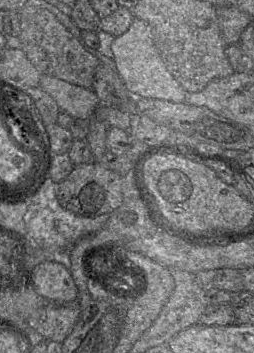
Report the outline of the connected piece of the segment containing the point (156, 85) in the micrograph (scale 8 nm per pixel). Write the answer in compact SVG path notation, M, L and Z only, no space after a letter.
M134 17L130 28L124 34L115 37L112 51L115 69L131 96L174 103L185 102L188 92L167 69L153 40L152 29L146 21Z

